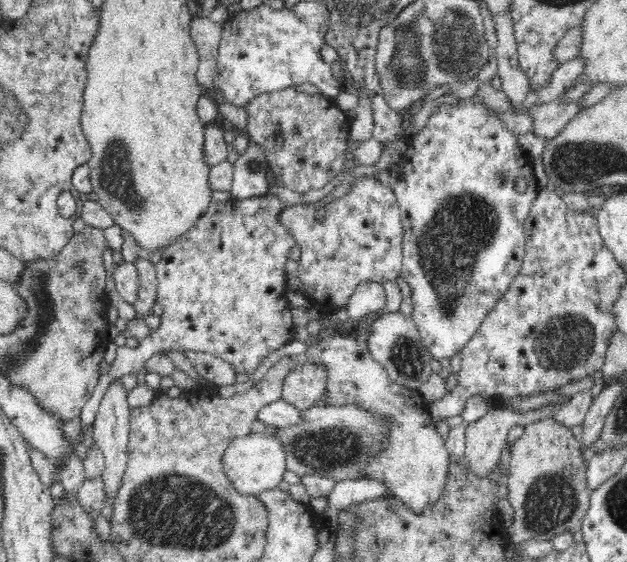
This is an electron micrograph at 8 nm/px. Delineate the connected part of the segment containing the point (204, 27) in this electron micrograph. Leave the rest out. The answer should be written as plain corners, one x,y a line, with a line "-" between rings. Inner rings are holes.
195,16
189,30
200,58
196,81
201,87
210,88
217,72
222,25
213,23
209,16

